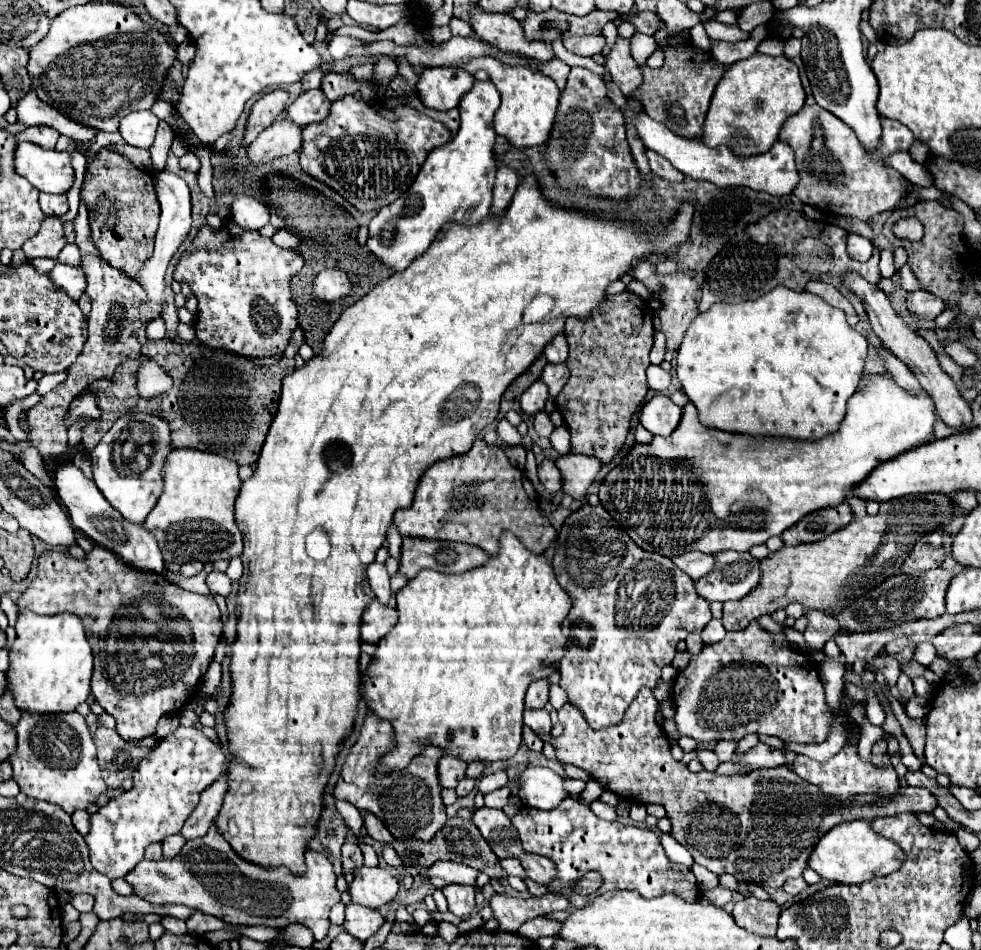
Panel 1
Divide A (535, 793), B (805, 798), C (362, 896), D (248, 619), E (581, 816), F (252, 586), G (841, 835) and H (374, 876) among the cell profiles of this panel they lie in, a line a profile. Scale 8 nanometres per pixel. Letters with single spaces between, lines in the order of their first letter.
A
B
C H
D F
E
G

